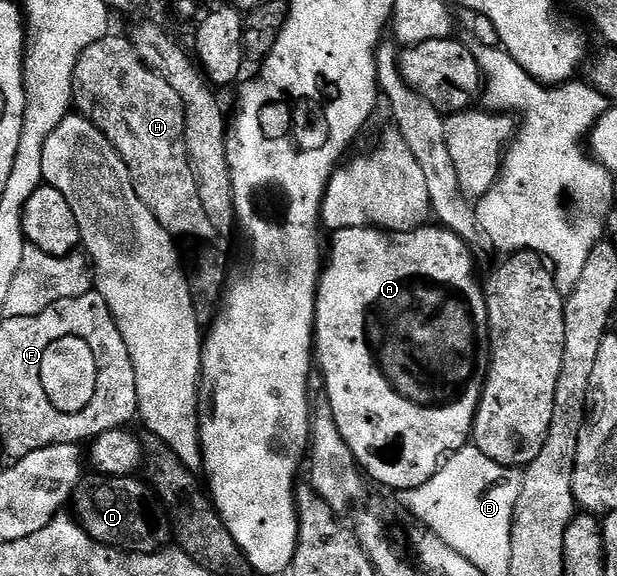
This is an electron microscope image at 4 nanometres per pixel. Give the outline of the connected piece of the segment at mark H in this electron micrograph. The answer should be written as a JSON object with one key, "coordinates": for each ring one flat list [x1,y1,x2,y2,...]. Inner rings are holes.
{"coordinates":[[107,34,105,39,96,41,96,45,88,45,88,49,84,49,84,53,78,58,74,74,77,110,91,119,122,154,130,176,134,178,134,187,139,197,166,231,175,237,191,235,194,239,210,239,216,235,216,229,208,213,204,211,198,178,194,175,190,156,186,154,186,106,182,103,180,93,176,93,167,79,156,74,141,59,129,38,121,39,114,34]]}

